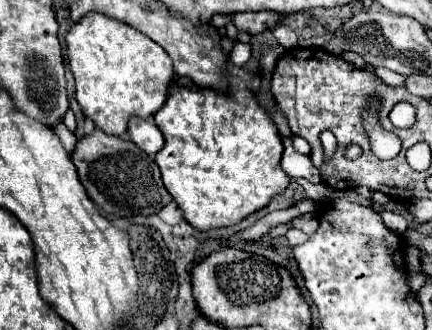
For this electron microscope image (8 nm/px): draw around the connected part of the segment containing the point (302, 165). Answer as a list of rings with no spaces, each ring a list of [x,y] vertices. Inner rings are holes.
[[[284,138],[284,154],[282,154],[282,170],[292,178],[306,178],[312,184],[322,184],[322,178],[318,174],[318,168],[310,162],[308,156],[302,156],[294,150],[292,140]]]

